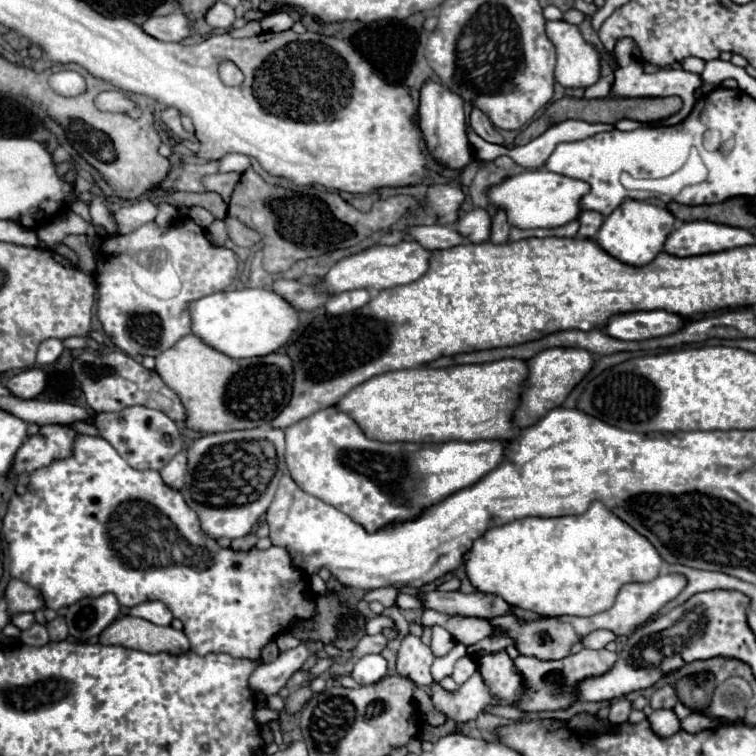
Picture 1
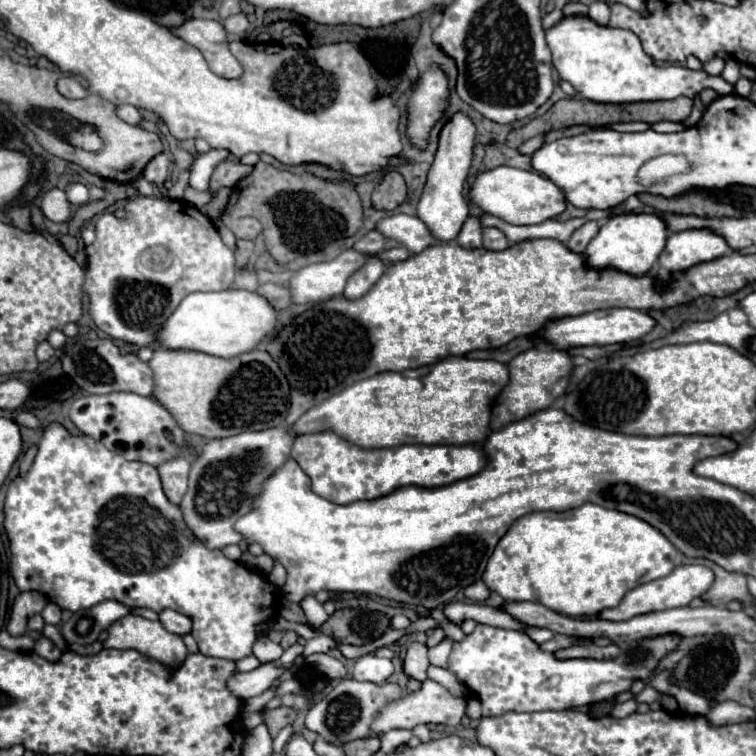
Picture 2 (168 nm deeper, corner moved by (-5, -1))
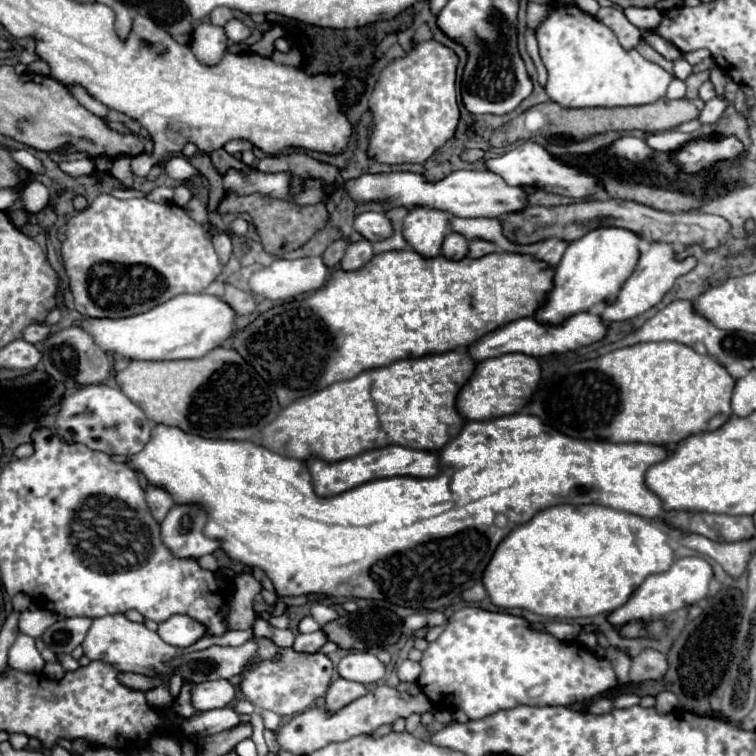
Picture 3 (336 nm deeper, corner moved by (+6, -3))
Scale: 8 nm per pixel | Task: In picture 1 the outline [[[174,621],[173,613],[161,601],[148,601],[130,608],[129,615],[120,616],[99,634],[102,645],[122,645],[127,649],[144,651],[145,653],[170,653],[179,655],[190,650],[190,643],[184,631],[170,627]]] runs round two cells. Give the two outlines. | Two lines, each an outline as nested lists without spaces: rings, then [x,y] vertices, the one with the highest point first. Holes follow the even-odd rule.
[[[161,601],[140,603],[140,605],[130,608],[129,614],[160,626],[170,626],[174,621],[173,613]]]
[[[129,615],[120,616],[99,634],[102,645],[122,645],[145,653],[179,655],[190,650],[184,631],[160,626],[146,619]]]

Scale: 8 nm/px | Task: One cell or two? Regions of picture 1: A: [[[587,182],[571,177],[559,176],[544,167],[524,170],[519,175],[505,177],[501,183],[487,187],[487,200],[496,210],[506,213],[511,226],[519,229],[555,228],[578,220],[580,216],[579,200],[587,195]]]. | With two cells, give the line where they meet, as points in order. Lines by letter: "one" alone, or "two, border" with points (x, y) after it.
A: one

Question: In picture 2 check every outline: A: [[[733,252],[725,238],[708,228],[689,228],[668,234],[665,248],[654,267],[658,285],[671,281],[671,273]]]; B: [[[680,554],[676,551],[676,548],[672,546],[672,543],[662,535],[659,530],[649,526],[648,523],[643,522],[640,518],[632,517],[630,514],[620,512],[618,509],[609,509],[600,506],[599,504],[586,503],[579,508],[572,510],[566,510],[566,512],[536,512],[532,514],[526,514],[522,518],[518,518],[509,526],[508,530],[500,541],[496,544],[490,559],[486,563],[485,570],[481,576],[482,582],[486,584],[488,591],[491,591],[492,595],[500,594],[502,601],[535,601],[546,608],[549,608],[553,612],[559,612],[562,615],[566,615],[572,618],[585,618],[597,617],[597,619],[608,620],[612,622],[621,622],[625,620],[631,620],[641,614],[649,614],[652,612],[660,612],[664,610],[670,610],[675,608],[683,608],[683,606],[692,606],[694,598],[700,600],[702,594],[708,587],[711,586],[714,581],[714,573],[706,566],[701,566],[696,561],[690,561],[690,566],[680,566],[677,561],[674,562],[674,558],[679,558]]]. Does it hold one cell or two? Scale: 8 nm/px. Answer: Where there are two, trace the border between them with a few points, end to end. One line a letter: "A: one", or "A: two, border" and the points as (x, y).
A: one
B: two, border (676, 563), (667, 574), (633, 587), (614, 607), (603, 609), (597, 616)

